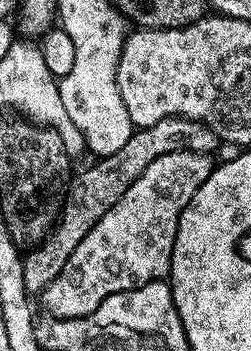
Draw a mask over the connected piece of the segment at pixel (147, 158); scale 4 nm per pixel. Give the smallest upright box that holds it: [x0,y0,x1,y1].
[23,115,221,293]

